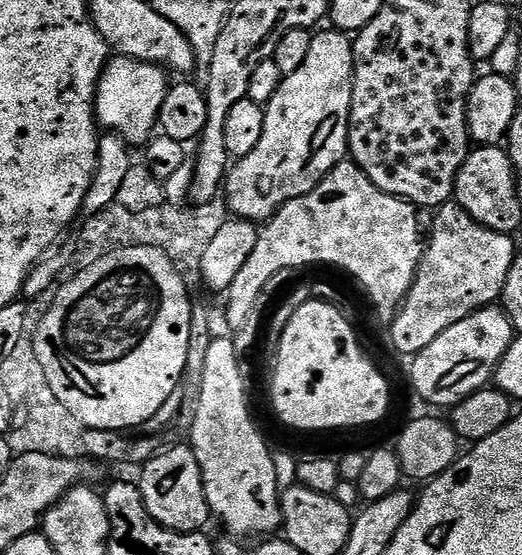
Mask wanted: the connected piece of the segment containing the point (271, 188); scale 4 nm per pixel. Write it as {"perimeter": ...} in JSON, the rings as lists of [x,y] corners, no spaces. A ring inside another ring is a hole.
{"perimeter":[[[316,31],[305,62],[293,74],[283,77],[277,94],[265,105],[265,130],[261,142],[249,154],[238,157],[225,181],[228,213],[240,220],[266,222],[293,198],[309,194],[348,155],[347,127],[351,121],[351,83],[355,77],[355,50],[348,33]]]}

